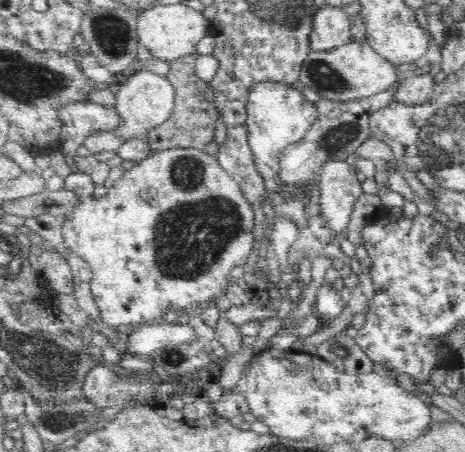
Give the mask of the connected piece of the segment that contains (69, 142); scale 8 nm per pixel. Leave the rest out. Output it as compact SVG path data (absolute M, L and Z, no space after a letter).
M90 100L69 102L60 106L57 117L61 126L60 150L65 154L67 163L72 164L76 150L97 130L114 131L120 124L115 107L107 107Z

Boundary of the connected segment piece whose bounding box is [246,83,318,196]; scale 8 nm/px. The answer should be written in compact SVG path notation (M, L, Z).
M263 83L252 88L248 94L250 102L246 104L246 127L248 141L254 151L254 159L258 171L264 176L266 189L271 196L277 191L277 172L282 151L291 144L298 142L311 128L317 119L318 111L314 102L304 99L302 92L282 83Z

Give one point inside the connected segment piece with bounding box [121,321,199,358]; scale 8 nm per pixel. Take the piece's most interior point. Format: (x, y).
(144, 341)

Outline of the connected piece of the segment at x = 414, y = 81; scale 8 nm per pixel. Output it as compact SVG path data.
M435 70L423 72L418 76L411 74L403 77L400 87L396 90L394 100L404 104L422 104L427 101L436 86Z

